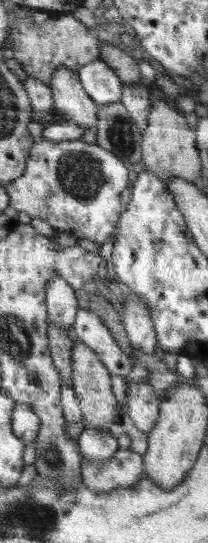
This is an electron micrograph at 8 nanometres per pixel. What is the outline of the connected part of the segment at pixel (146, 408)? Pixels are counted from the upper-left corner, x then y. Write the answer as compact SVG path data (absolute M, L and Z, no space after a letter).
M139 382L127 384L125 402L133 426L147 436L159 418L159 406L161 406L161 400L157 398L153 386L139 384Z

